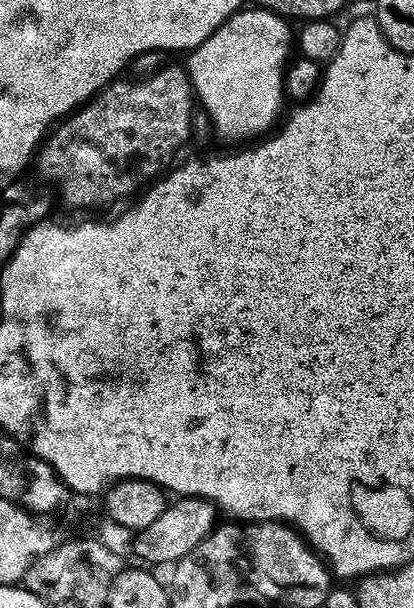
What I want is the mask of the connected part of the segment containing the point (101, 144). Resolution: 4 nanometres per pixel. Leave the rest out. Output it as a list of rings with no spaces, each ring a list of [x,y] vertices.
[[[183,65],[164,66],[157,74],[141,82],[120,81],[109,82],[95,98],[57,122],[35,155],[35,165],[40,165],[41,172],[50,181],[60,185],[60,194],[68,206],[100,210],[123,198],[131,199],[139,195],[149,183],[161,177],[173,165],[172,157],[187,144],[192,134],[194,91],[188,80],[188,71]]]

